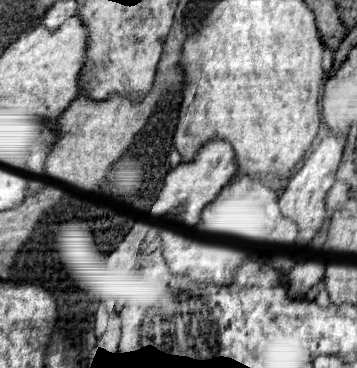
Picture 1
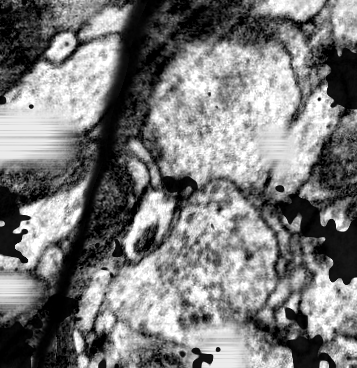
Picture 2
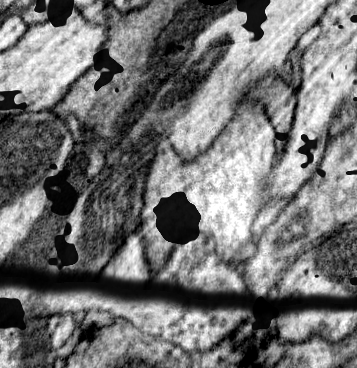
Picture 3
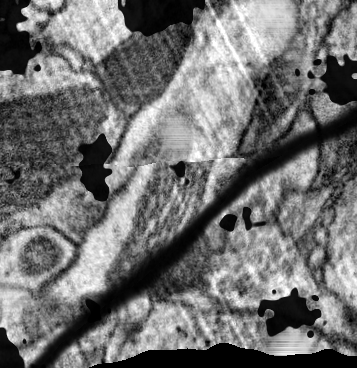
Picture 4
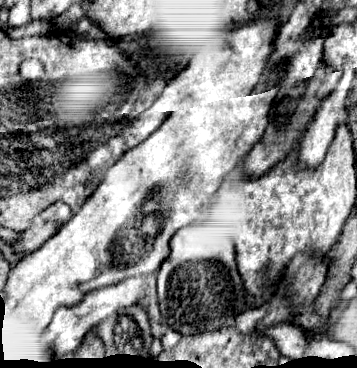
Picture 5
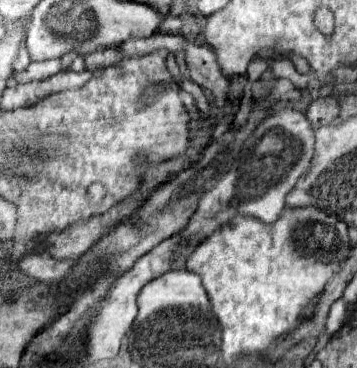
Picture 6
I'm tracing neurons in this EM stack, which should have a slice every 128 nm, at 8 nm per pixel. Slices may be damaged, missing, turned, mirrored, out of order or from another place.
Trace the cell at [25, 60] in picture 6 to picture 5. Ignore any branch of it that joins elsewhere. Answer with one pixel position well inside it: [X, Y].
[20, 15]

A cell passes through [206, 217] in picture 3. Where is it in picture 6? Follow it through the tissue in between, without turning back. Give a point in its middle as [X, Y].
[259, 275]

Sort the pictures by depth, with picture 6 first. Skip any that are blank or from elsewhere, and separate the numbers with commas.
6, 5, 4, 3, 2, 1

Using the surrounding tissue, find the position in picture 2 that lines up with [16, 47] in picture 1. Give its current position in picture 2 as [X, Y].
[19, 82]

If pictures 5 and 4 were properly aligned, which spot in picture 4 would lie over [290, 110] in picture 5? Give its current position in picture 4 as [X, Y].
[260, 131]

